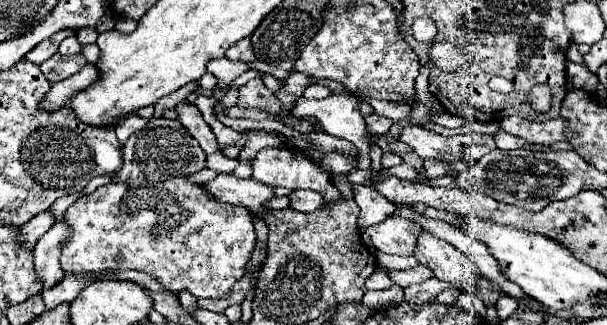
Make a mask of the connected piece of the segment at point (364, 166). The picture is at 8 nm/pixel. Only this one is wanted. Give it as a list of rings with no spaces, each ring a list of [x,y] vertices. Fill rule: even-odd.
[[[330,94],[328,98],[322,98],[319,100],[308,99],[304,96],[298,98],[296,108],[302,116],[314,116],[318,118],[320,122],[320,128],[330,134],[330,136],[336,136],[336,138],[344,138],[348,142],[352,142],[356,148],[358,148],[359,154],[359,171],[351,171],[347,174],[347,178],[354,184],[370,185],[368,182],[368,176],[370,176],[370,134],[368,134],[368,128],[366,128],[366,120],[364,116],[360,114],[360,102],[354,94]]]

